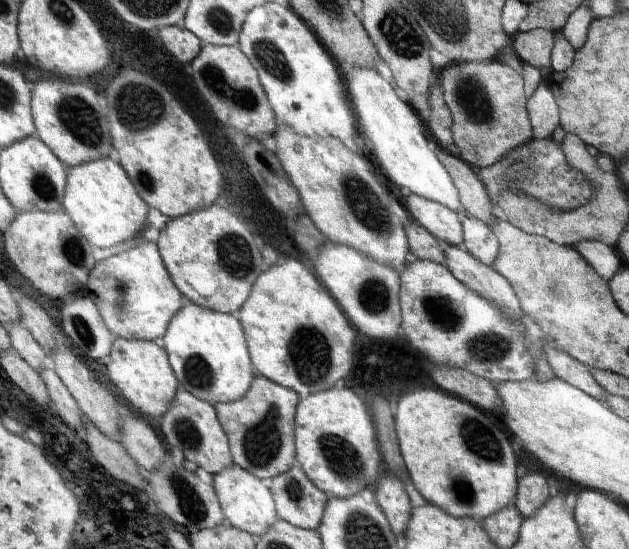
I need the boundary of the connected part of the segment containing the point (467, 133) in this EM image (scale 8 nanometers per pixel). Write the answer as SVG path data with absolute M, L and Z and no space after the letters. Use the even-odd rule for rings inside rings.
M496 60L449 63L441 69L440 85L452 114L453 150L457 156L470 165L489 167L532 139L524 84L521 74Z

